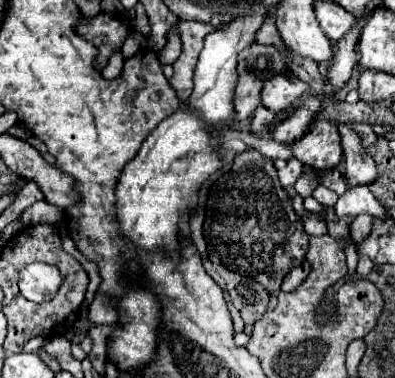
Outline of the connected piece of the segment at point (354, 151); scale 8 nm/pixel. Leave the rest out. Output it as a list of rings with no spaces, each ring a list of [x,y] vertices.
[[[339,125],[341,143],[345,153],[345,179],[351,187],[355,185],[371,185],[377,181],[379,173],[373,157],[361,147],[361,139],[357,133],[349,129],[349,125]]]

